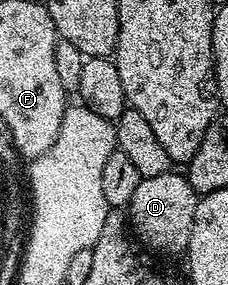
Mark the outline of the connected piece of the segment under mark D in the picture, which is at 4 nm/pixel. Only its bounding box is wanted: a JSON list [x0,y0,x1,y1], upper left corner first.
[127,170,199,254]

